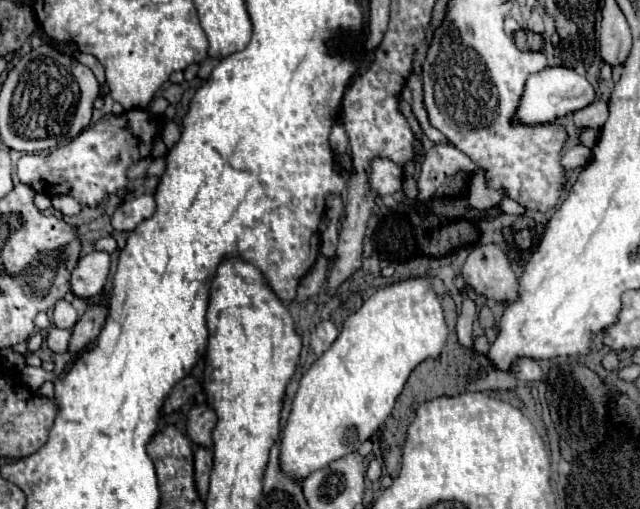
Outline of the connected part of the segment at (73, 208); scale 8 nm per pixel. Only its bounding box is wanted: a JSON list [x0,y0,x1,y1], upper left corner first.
[51,195,82,216]

